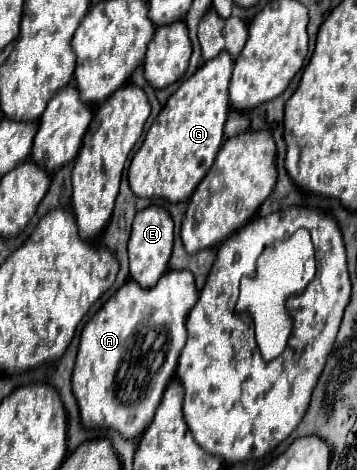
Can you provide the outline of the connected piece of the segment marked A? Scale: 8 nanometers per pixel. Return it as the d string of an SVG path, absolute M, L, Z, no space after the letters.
M166 271L152 289L142 289L132 279L126 281L84 325L72 373L72 389L84 429L108 427L124 439L136 439L146 431L168 383L174 379L178 355L188 337L186 317L196 301L194 275L190 271Z

